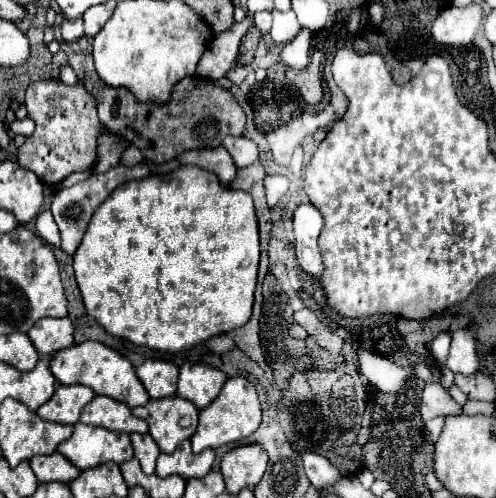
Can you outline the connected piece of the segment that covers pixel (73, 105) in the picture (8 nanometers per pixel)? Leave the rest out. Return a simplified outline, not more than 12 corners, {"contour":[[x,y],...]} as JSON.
{"contour":[[29,84],[35,132],[17,162],[43,184],[97,160],[97,102],[83,84]]}

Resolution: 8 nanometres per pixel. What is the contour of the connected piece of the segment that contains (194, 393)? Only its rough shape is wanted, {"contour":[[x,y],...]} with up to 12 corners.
{"contour":[[209,364],[179,368],[177,396],[201,410],[227,376]]}

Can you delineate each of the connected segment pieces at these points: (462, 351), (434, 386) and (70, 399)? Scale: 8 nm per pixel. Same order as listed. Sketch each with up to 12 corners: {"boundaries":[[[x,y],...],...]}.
{"boundaries":[[[473,328],[453,332],[445,366],[453,374],[479,370]],[[437,382],[421,396],[421,416],[461,414],[461,406]],[[59,386],[39,406],[43,420],[77,424],[95,392],[89,386]]]}

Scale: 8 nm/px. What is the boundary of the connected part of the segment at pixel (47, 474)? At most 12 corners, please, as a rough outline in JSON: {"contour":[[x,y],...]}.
{"contour":[[59,452],[33,456],[39,482],[71,482],[79,468]]}

